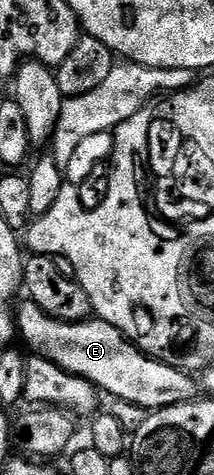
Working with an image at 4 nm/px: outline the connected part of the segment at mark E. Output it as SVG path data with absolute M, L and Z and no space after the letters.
M25 301L23 305L16 310L16 328L19 337L24 337L25 344L32 349L31 353L58 364L68 374L77 374L91 382L97 391L149 412L160 410L163 406L197 401L198 382L192 379L195 377L191 373L144 354L109 322L95 316L83 322L63 322L38 308L38 304Z

